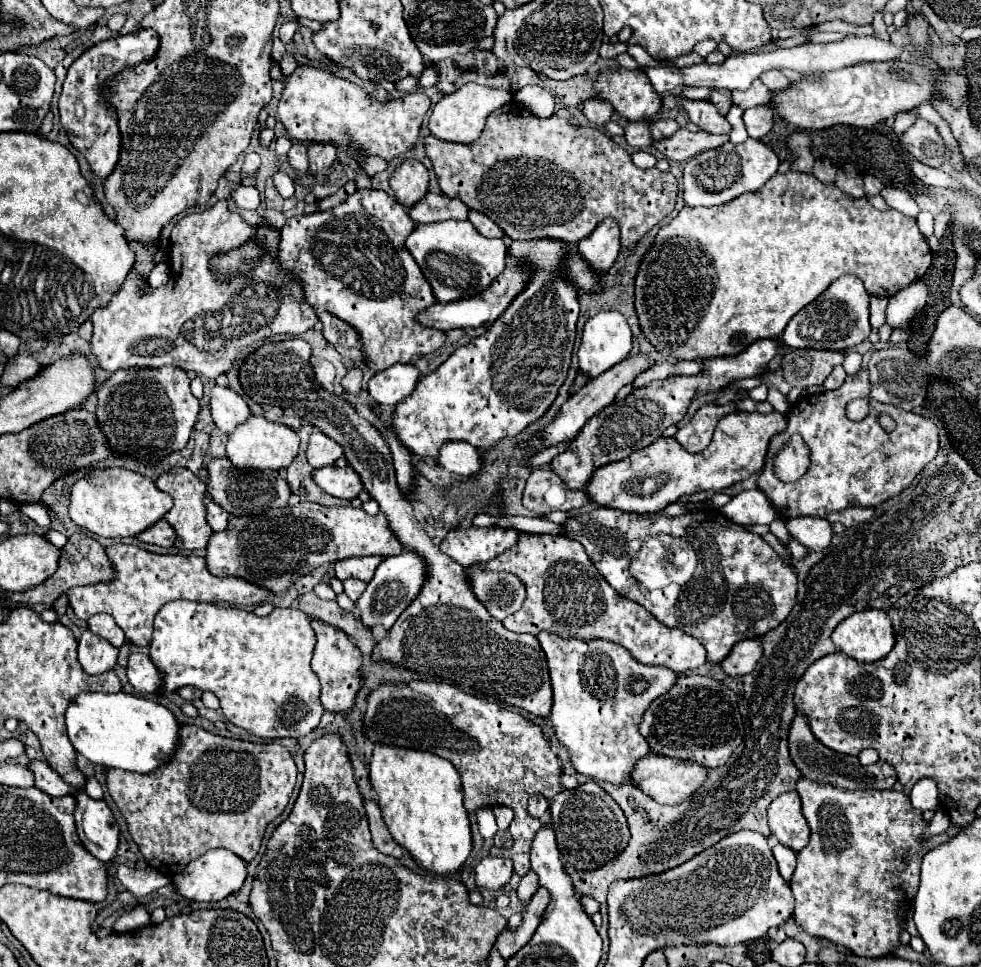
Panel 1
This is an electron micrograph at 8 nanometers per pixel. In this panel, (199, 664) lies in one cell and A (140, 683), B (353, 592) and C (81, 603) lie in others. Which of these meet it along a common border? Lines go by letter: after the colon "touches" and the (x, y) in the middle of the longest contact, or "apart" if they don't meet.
A: touches (158, 669)
B: apart
C: touches (170, 602)

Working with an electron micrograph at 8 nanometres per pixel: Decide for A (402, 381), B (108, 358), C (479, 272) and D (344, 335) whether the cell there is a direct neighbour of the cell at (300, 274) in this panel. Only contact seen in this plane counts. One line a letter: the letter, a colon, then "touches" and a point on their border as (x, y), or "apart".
A: touches (392, 364)
B: touches (297, 284)
C: touches (418, 264)
D: touches (345, 321)

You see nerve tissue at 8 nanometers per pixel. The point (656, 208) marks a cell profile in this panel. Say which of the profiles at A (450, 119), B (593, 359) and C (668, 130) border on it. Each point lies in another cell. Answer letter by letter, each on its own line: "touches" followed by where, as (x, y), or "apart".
A: touches (480, 134)
B: apart
C: apart

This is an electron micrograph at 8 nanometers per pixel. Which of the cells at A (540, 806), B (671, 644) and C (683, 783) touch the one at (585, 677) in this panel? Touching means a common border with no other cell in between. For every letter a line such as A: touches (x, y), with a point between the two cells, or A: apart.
A: apart
B: touches (612, 643)
C: touches (637, 764)

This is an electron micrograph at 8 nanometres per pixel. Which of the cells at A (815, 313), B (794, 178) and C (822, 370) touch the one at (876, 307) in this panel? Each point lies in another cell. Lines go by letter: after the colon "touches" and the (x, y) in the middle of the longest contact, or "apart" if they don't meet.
A: touches (869, 317)
B: touches (879, 296)
C: apart

